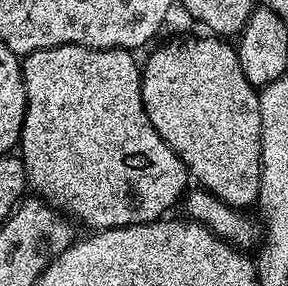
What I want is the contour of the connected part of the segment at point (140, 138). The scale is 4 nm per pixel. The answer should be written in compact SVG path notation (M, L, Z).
M59 45L42 51L34 51L23 58L22 68L24 70L24 90L28 106L24 112L24 126L20 132L20 143L18 156L24 163L24 173L28 176L28 185L36 188L41 198L49 205L60 210L69 218L81 221L89 225L89 230L99 231L101 229L117 229L119 225L141 225L147 221L159 221L165 216L164 213L172 204L179 202L185 196L190 185L188 168L178 159L178 155L154 131L150 119L144 110L142 103L142 91L140 90L140 79L142 76L141 66L136 65L137 54L127 49L91 49L88 45Z

